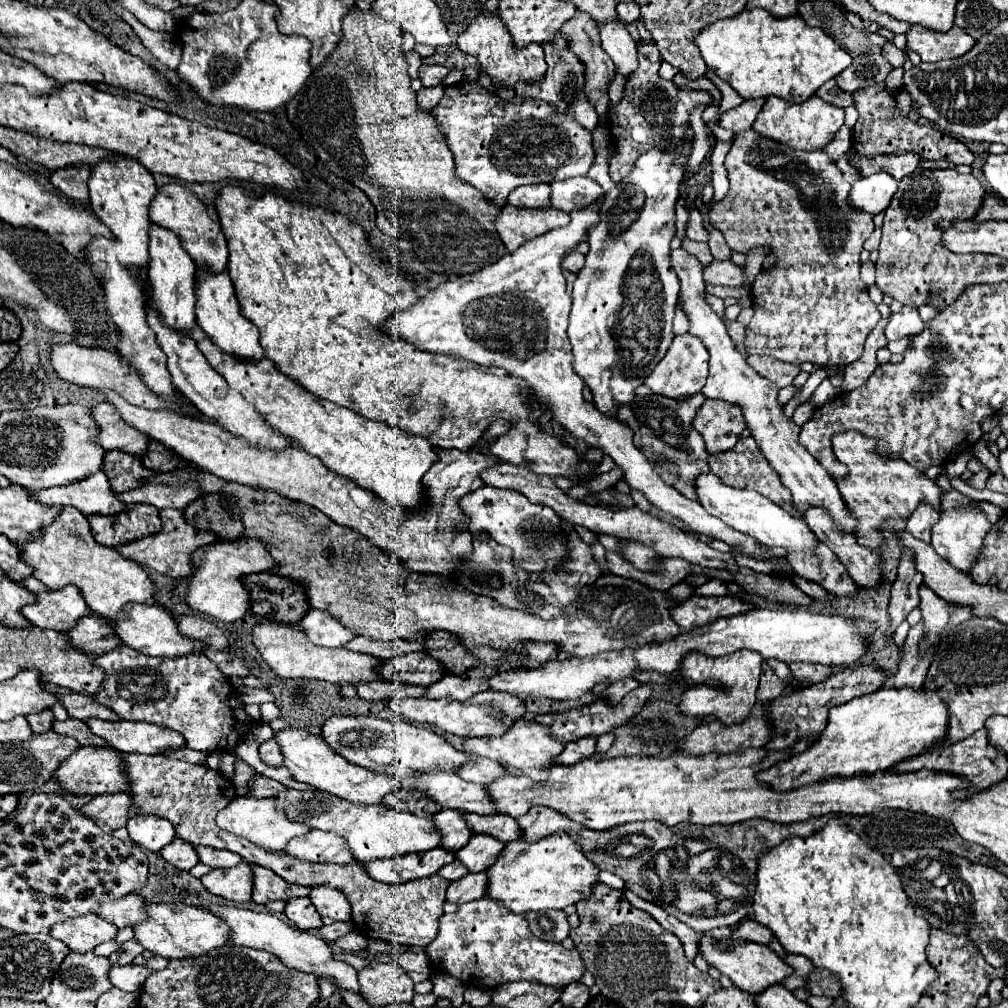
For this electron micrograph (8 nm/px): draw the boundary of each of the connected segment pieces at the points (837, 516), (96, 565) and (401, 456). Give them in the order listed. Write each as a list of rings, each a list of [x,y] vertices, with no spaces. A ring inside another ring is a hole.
[[[675,249],[671,253],[671,267],[675,269],[675,273],[681,281],[683,311],[691,319],[689,333],[699,337],[705,343],[705,347],[711,355],[711,359],[709,359],[709,379],[707,379],[707,385],[703,389],[703,395],[709,397],[709,399],[723,399],[727,403],[733,403],[733,405],[741,407],[743,419],[747,423],[747,429],[751,431],[751,437],[759,445],[759,451],[769,461],[769,465],[779,473],[781,483],[787,485],[787,489],[791,491],[793,503],[795,503],[799,513],[805,513],[809,505],[825,507],[831,513],[835,523],[839,523],[847,533],[853,533],[853,527],[855,527],[857,519],[853,517],[853,513],[843,503],[831,475],[799,443],[799,427],[793,423],[791,417],[783,415],[783,405],[777,401],[779,387],[773,381],[757,375],[751,369],[751,365],[747,363],[747,355],[741,355],[735,349],[733,339],[727,335],[725,323],[713,313],[713,309],[701,297],[701,293],[705,291],[705,281],[703,281],[703,265],[699,263],[699,259],[689,255],[683,249]]]
[[[65,507],[57,519],[43,529],[39,541],[23,545],[23,559],[35,569],[33,575],[51,591],[63,589],[65,585],[77,585],[89,609],[107,619],[127,619],[127,613],[123,611],[125,605],[151,603],[157,593],[157,587],[139,563],[125,559],[117,549],[99,545],[93,539],[87,517],[75,507]]]
[[[199,325],[185,333],[197,341],[199,351],[205,355],[209,365],[225,377],[229,387],[253,403],[273,429],[297,439],[307,453],[319,457],[329,469],[353,479],[363,489],[377,493],[387,503],[405,503],[407,509],[417,509],[423,505],[421,477],[433,467],[435,461],[439,461],[425,437],[407,433],[405,429],[387,425],[385,421],[365,419],[347,407],[321,399],[277,371],[269,359],[243,361],[227,355],[215,343],[211,343]]]

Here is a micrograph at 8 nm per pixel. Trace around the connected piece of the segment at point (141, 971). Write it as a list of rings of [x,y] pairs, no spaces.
[[[113,965],[109,971],[109,979],[115,987],[119,987],[121,991],[131,991],[137,993],[143,987],[143,981],[149,977],[149,969],[145,965]]]

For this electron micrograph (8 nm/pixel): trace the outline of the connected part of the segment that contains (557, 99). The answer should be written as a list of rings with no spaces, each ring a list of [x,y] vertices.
[[[551,41],[543,43],[545,47],[545,61],[547,61],[547,71],[543,75],[541,81],[535,83],[519,83],[515,85],[515,93],[521,97],[533,97],[533,99],[541,99],[541,101],[549,101],[551,105],[555,105],[557,113],[573,113],[573,117],[589,131],[595,129],[599,117],[595,113],[595,107],[587,101],[585,95],[585,79],[583,79],[583,63],[579,61],[579,57],[575,57],[575,53],[571,53],[571,49],[555,49],[555,45],[551,45]]]

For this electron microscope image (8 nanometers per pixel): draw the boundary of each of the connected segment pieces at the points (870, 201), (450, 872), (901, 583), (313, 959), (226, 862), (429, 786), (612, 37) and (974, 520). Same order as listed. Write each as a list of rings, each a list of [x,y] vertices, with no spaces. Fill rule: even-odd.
[[[875,173],[871,177],[861,177],[853,183],[849,199],[859,211],[877,215],[887,209],[897,189],[897,181],[889,173]]]
[[[455,859],[453,863],[449,863],[443,869],[439,869],[439,875],[445,877],[445,879],[449,879],[449,881],[457,881],[457,879],[465,877],[467,873],[469,873],[469,869],[459,859]]]
[[[909,551],[901,555],[899,575],[891,589],[891,603],[889,603],[889,617],[891,617],[891,629],[897,629],[901,621],[907,619],[913,607],[919,605],[919,585],[923,577],[915,571],[913,557]]]
[[[211,905],[207,909],[227,921],[227,925],[231,927],[231,943],[233,945],[269,951],[275,957],[279,957],[283,961],[283,965],[287,965],[289,969],[313,973],[317,979],[331,979],[335,989],[347,989],[347,991],[359,993],[357,971],[351,965],[347,965],[345,961],[333,959],[331,945],[325,939],[321,939],[309,931],[299,931],[295,927],[289,927],[285,921],[281,921],[277,915],[271,915],[271,913],[255,913],[255,911],[245,911],[245,909],[237,909],[237,907],[225,907],[225,905]]]
[[[195,847],[197,853],[199,853],[199,859],[203,865],[209,865],[209,867],[233,867],[233,865],[239,865],[243,859],[231,851],[219,851],[219,849],[213,849],[213,847]]]
[[[445,771],[421,773],[413,777],[411,787],[427,793],[443,809],[459,809],[463,813],[477,813],[477,815],[499,813],[483,785],[463,781],[455,773],[445,773]]]
[[[623,19],[601,25],[601,43],[623,77],[637,69],[637,43],[629,35]]]
[[[967,505],[965,509],[973,517],[961,517],[963,507],[941,513],[941,519],[933,527],[931,537],[931,545],[937,555],[947,559],[953,567],[959,567],[961,571],[971,569],[973,555],[983,545],[987,529],[991,529],[991,523],[977,505]]]

